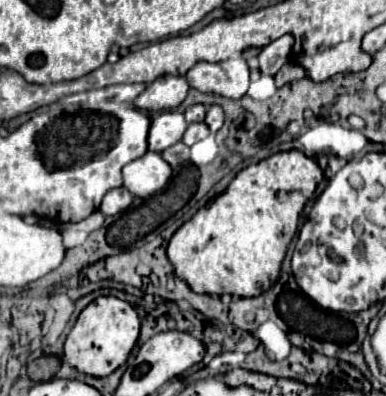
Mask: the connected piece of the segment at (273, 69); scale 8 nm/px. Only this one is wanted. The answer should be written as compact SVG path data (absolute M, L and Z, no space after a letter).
M280 37L274 43L270 43L268 47L262 47L260 55L258 55L258 69L262 75L276 75L280 71L280 67L288 61L290 51L292 51L292 37Z

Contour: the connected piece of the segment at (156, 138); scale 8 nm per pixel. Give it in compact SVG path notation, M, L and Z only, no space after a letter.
M164 111L160 113L150 127L148 135L148 151L162 153L170 145L178 143L186 131L188 123L180 111Z

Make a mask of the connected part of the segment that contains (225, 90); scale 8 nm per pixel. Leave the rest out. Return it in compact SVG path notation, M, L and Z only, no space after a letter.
M228 59L218 63L196 63L188 73L186 79L190 87L204 91L204 93L216 93L222 97L240 99L246 95L250 77L248 77L248 65L244 59Z

